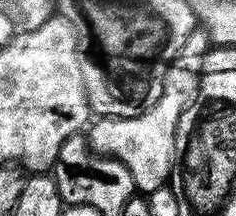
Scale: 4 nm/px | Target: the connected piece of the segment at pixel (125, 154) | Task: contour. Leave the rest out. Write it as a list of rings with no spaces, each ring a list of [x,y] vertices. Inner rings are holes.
[[[195,27],[191,35],[187,35],[187,43],[183,43],[179,55],[169,66],[163,91],[150,109],[125,115],[129,117],[105,117],[97,122],[94,120],[88,126],[89,148],[98,155],[118,162],[122,170],[126,169],[133,176],[133,181],[142,189],[142,194],[153,193],[160,185],[164,186],[168,182],[179,119],[199,91],[205,68],[205,56],[208,55],[210,48],[211,38],[208,32],[204,28]]]

